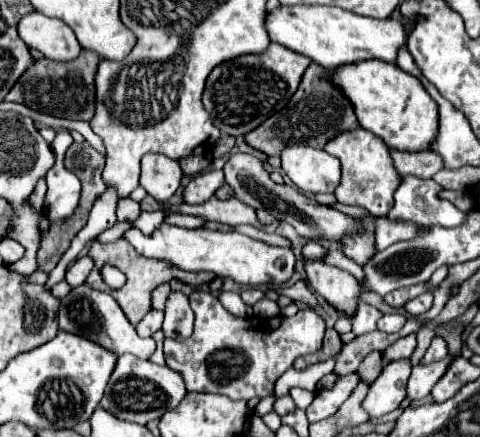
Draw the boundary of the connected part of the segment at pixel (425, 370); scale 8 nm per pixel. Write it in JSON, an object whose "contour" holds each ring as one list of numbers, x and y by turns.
{"contour":[[451,356,443,362,435,362,431,366,415,366,409,382,407,382,407,398,409,400,419,400,425,398,431,392,431,386,439,380,439,374,447,370,447,362,451,362]]}

